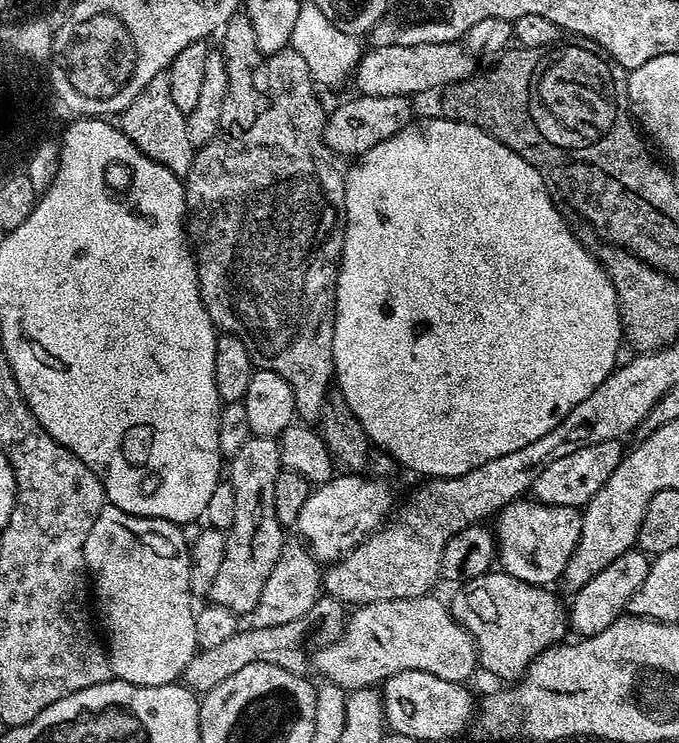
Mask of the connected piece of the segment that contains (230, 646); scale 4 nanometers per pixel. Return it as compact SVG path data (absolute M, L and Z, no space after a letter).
M321 595L315 606L309 610L308 615L298 618L294 622L282 622L282 626L268 626L266 628L241 627L234 638L221 642L217 648L199 650L190 662L186 662L186 670L182 677L185 688L192 689L197 694L214 690L218 682L226 682L230 674L242 670L242 666L250 666L258 662L266 662L270 666L278 666L282 670L290 670L294 674L304 676L310 664L310 652L304 649L304 639L308 636L312 624L329 624L330 627L339 629L346 620L346 608L340 601L330 595Z

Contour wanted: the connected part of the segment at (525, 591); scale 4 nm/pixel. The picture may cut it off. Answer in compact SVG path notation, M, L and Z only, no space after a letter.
M491 570L481 576L465 579L450 599L452 617L472 636L478 649L478 664L500 680L516 682L527 673L537 656L541 656L553 644L563 641L566 632L566 612L547 587L527 584L503 570Z

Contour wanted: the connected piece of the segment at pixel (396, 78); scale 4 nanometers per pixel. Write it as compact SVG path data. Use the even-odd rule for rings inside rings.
M463 43L419 44L418 46L382 46L365 51L356 65L354 81L356 92L365 96L415 97L415 92L428 92L431 88L443 90L449 84L467 80L477 71L477 57L466 50Z

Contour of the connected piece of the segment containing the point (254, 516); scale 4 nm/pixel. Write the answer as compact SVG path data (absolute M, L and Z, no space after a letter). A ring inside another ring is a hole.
M251 435L230 457L230 464L230 483L238 511L234 513L234 526L226 532L226 558L222 558L222 566L214 578L210 600L231 612L250 614L258 606L262 586L266 586L266 578L270 578L270 570L274 570L274 562L278 562L286 539L285 525L278 522L278 514L274 512L274 482L278 482L282 470L280 445L271 436Z

